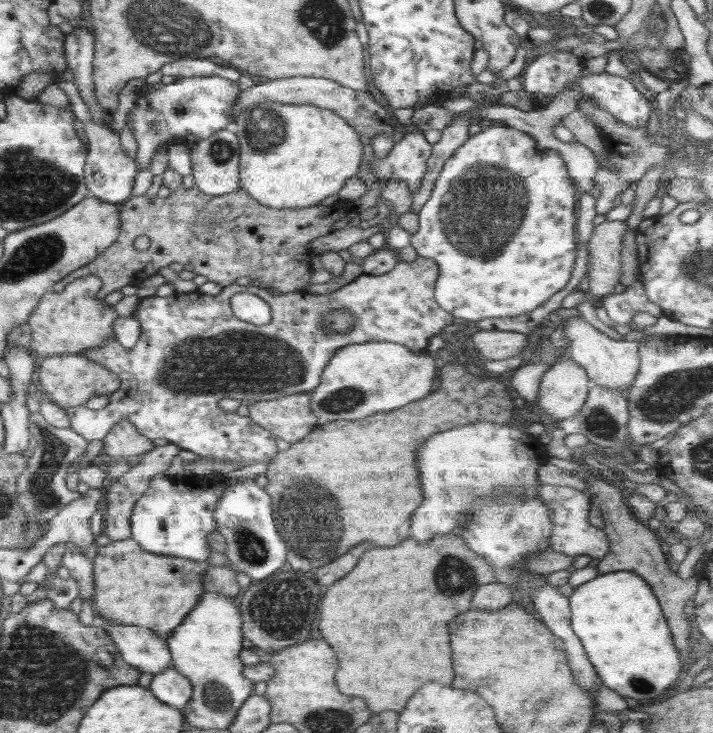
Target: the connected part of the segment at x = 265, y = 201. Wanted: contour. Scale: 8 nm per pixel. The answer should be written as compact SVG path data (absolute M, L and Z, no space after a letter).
M264 101L238 113L233 129L239 141L240 188L264 206L306 208L340 192L362 160L360 135L326 108Z

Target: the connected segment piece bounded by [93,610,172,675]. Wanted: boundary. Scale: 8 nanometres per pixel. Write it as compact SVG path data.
M96 610L94 612L96 616L93 626L106 630L112 636L112 642L119 647L124 660L131 667L134 666L142 670L142 672L149 672L155 675L172 666L172 656L167 641L160 637L160 635L157 635L153 630L142 626L122 626L122 624L114 624L114 622L108 622L106 618L98 615Z

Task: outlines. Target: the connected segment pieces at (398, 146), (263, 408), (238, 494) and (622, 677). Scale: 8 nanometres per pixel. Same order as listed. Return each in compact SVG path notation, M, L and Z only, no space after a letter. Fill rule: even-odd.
M402 130L395 140L392 151L382 159L371 162L370 171L378 179L404 180L410 187L410 194L416 193L422 177L428 169L428 157L432 151L422 130Z
M308 391L256 401L249 406L247 416L277 438L295 443L320 425L320 420L310 409L310 398L312 393Z
M251 479L237 481L225 488L213 518L218 534L226 539L224 556L235 572L242 572L252 580L264 580L286 564L286 544L275 526L270 496Z
M616 571L598 575L568 598L571 628L604 686L640 703L654 702L684 669L672 632L652 587L638 574Z

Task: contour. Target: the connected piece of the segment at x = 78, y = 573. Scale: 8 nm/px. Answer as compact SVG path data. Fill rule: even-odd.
M67 550L62 558L61 566L66 567L71 578L78 582L79 597L93 604L94 592L96 592L93 560L87 558L86 555Z

